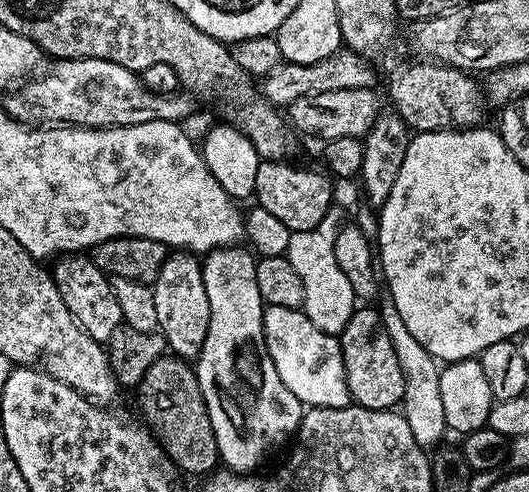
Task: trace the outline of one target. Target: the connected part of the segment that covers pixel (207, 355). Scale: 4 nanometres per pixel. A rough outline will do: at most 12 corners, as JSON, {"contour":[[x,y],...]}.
{"contour":[[204,253],[195,358],[217,455],[249,474],[301,400],[265,349],[257,260]]}

